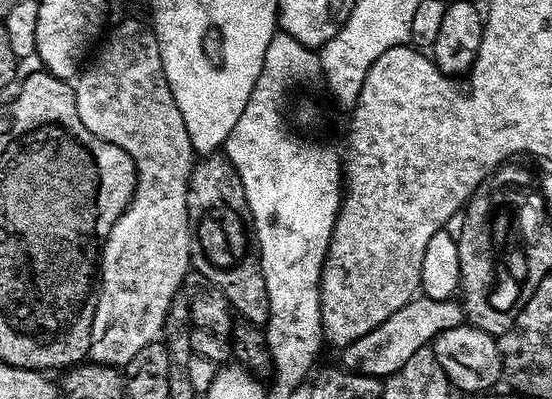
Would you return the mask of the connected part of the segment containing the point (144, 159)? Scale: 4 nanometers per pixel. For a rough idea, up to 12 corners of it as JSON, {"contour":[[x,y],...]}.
{"contour":[[107,34],[79,120],[137,169],[101,247],[89,358],[162,337],[190,273],[195,165],[157,35]]}

